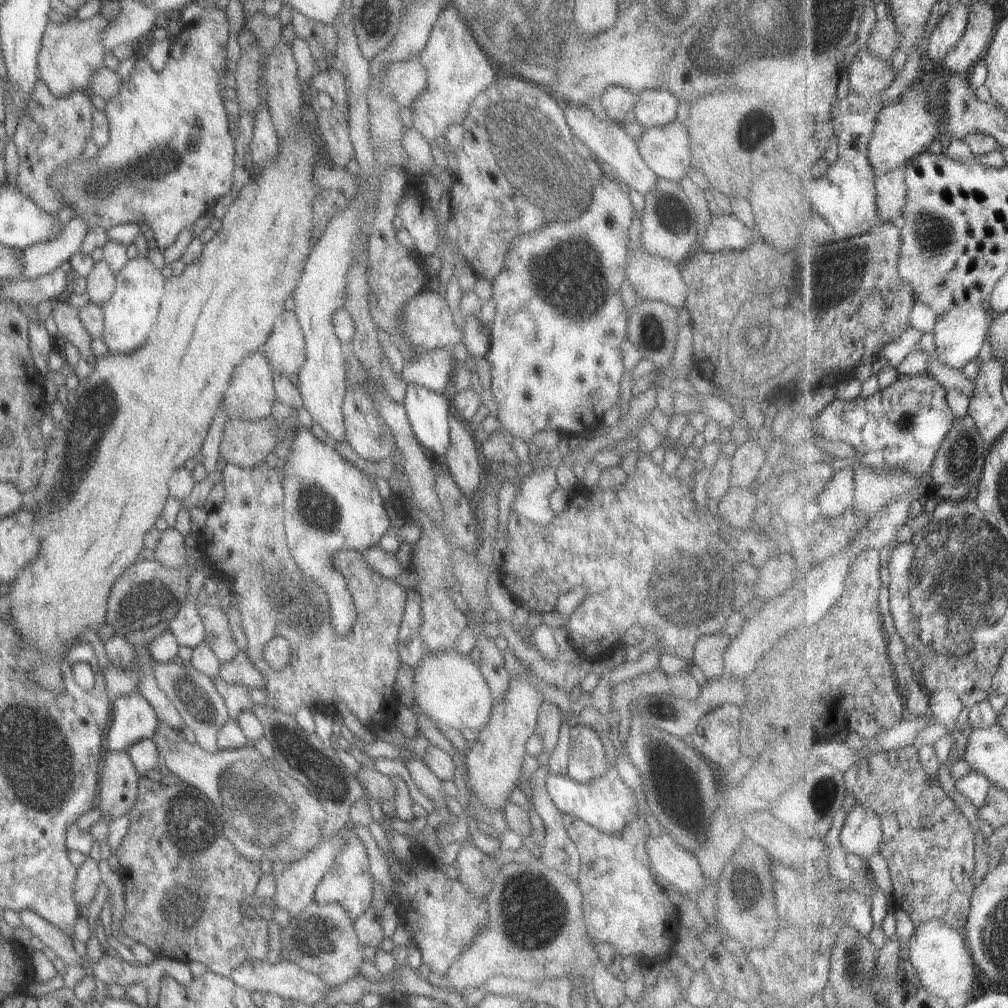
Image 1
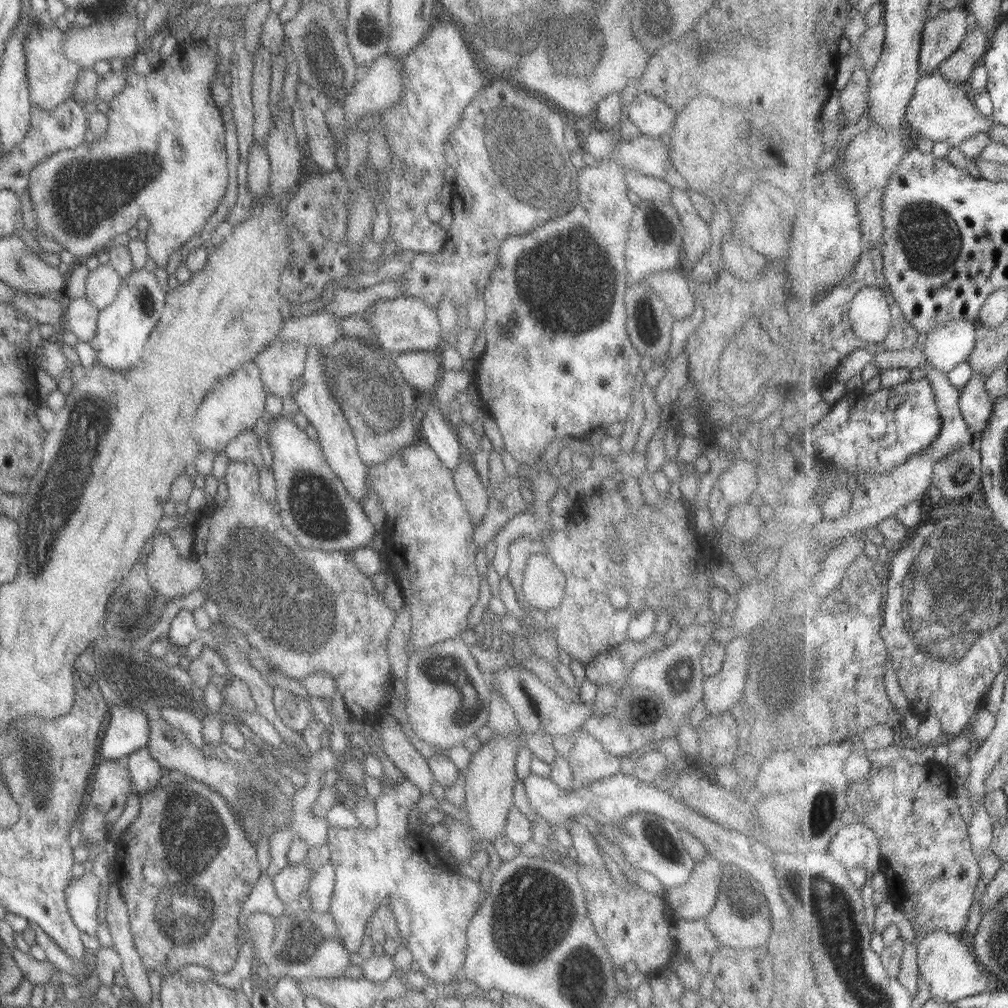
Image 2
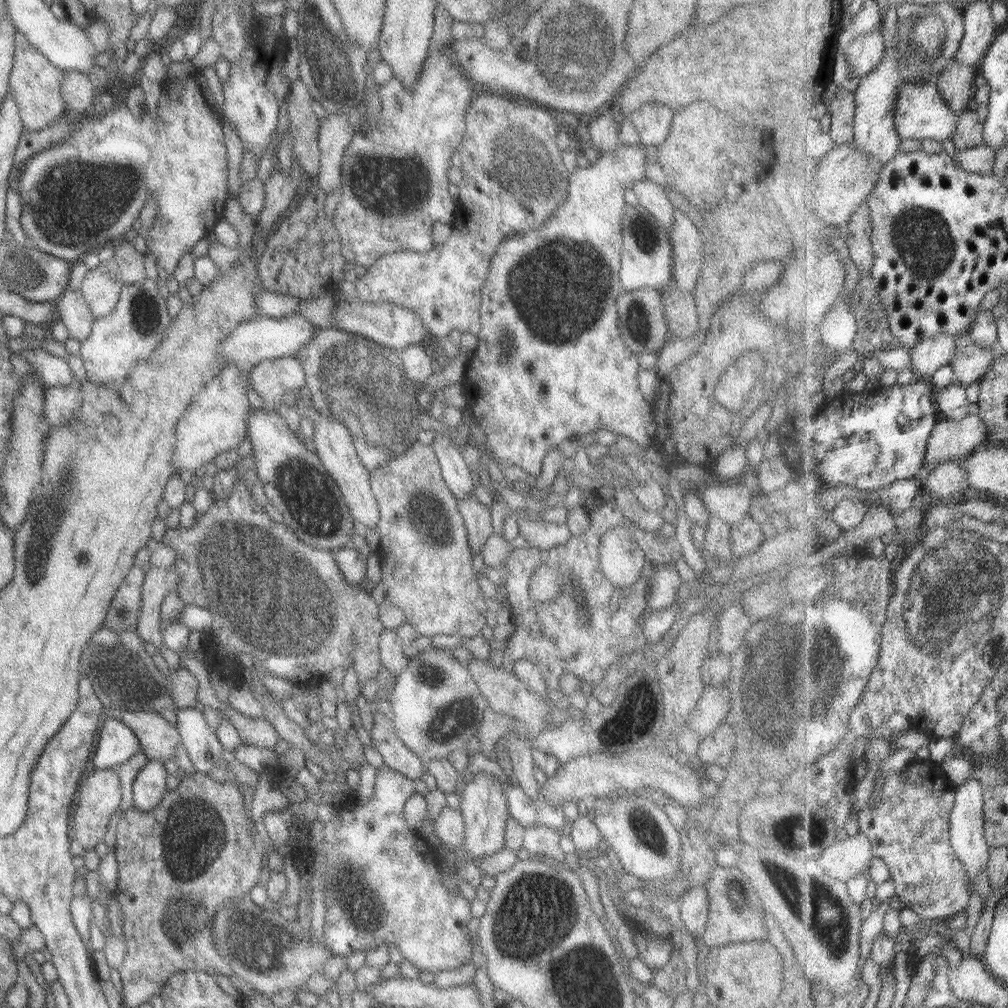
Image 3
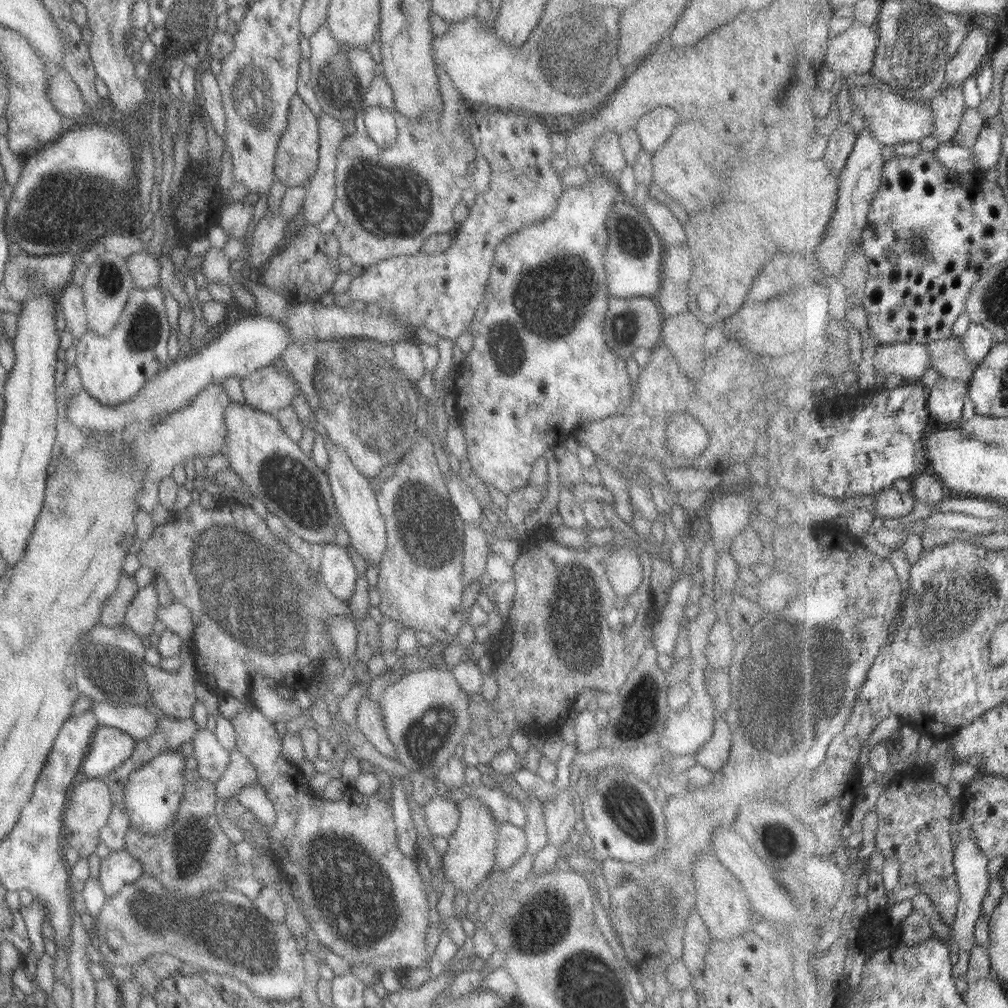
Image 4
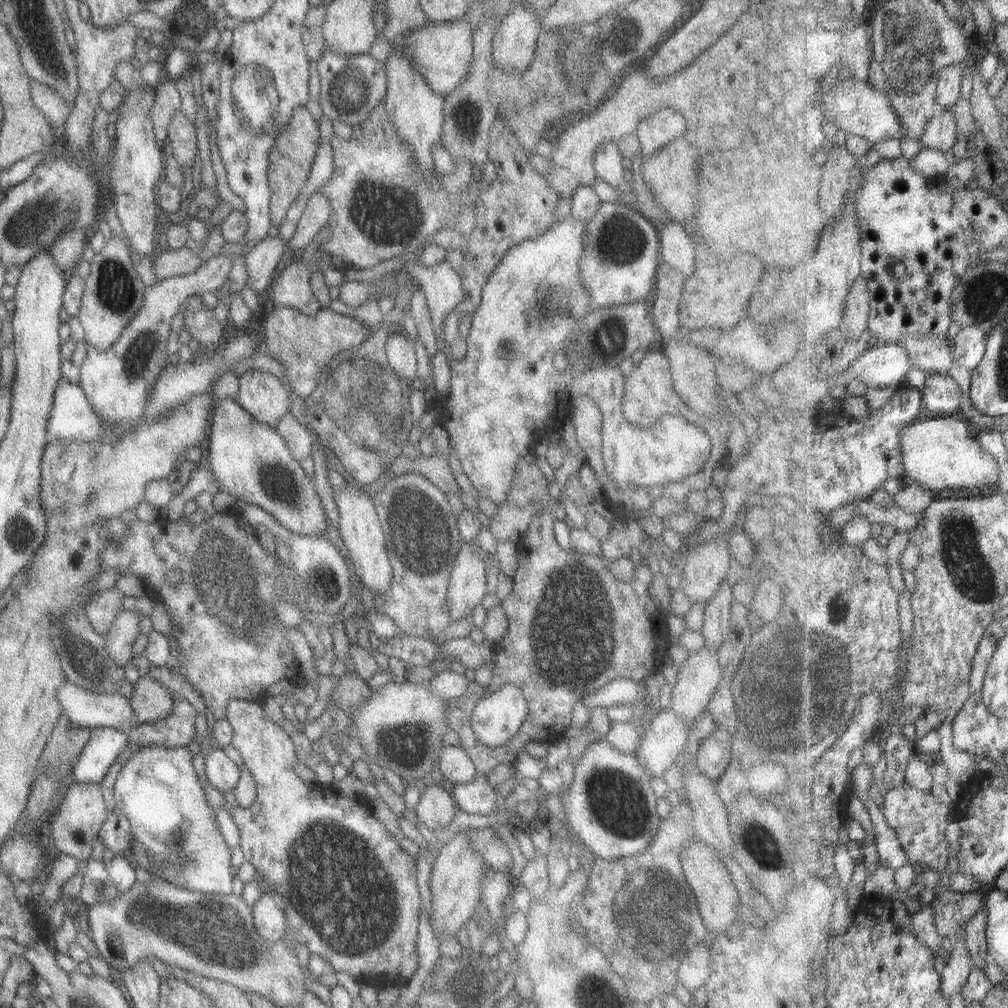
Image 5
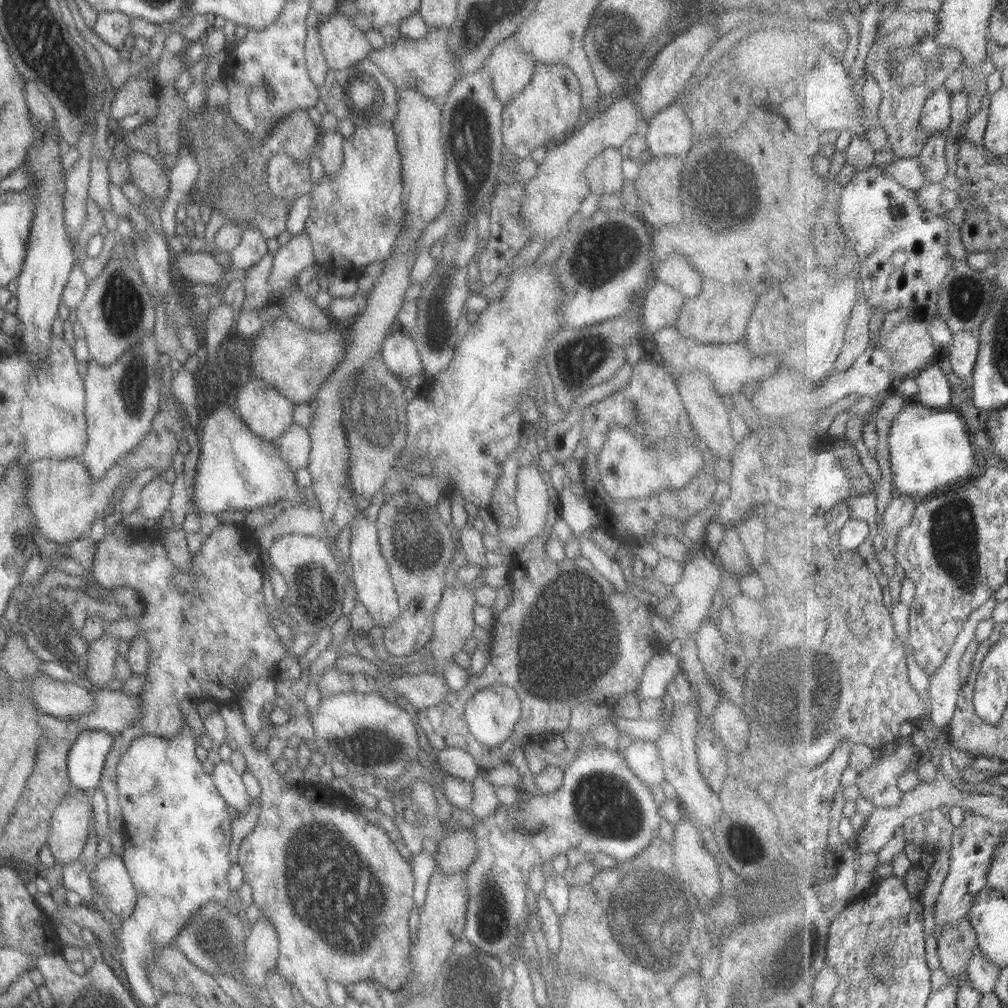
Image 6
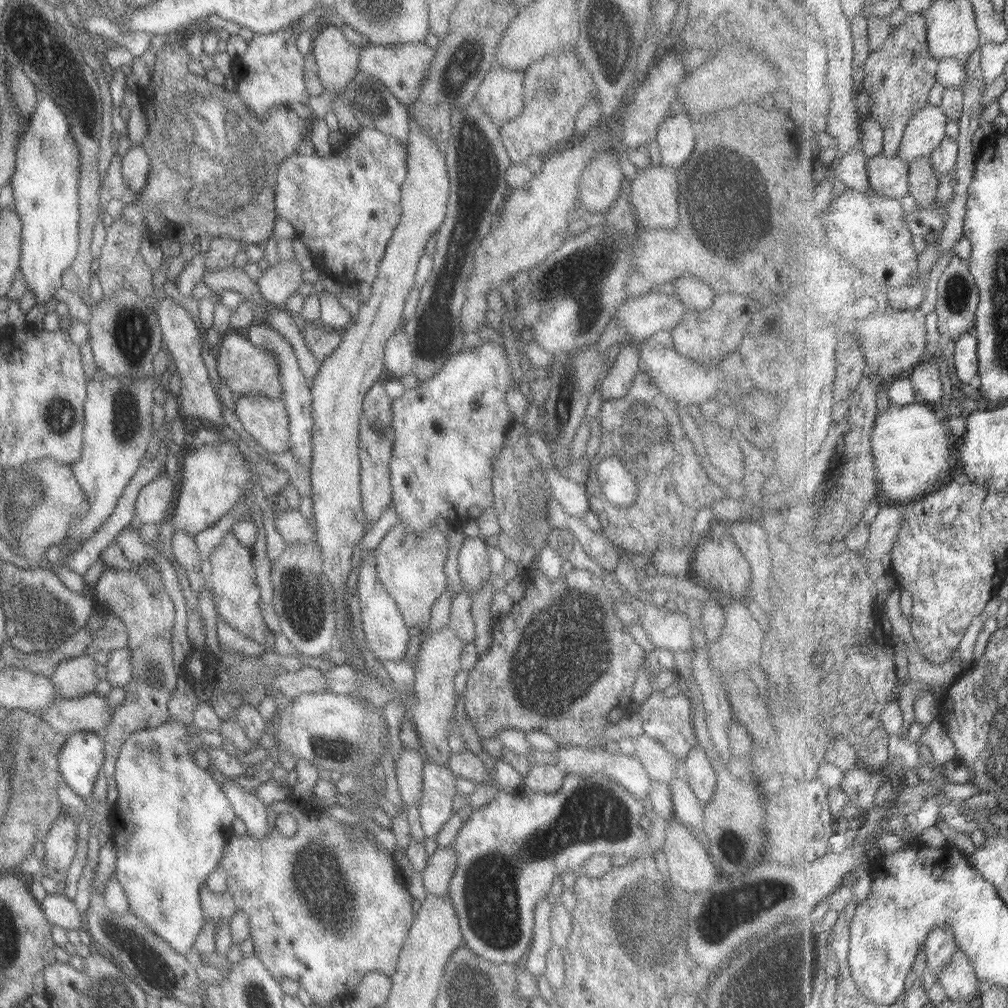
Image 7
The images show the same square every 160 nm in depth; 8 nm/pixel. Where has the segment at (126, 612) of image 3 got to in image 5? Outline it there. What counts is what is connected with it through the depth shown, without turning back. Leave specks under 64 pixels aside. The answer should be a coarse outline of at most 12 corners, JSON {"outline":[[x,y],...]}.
{"outline":[[115,586],[84,604],[91,629],[104,636],[121,610]]}

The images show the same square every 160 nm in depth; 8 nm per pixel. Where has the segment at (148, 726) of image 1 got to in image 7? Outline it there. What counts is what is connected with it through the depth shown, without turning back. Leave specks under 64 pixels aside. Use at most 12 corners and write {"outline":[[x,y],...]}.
{"outline":[[66,736],[58,752],[62,783],[89,800],[102,762],[101,737]]}

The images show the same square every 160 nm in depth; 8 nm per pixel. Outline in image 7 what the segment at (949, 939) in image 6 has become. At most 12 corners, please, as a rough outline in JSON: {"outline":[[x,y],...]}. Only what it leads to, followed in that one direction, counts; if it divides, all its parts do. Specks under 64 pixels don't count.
{"outline":[[960,947],[940,972],[945,998],[978,1004],[980,979]]}

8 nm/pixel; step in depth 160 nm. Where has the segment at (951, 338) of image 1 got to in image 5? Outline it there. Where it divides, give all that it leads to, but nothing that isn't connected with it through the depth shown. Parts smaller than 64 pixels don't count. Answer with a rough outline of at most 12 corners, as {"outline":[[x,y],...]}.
{"outline":[[878,342],[852,366],[858,391],[896,387],[905,347]]}

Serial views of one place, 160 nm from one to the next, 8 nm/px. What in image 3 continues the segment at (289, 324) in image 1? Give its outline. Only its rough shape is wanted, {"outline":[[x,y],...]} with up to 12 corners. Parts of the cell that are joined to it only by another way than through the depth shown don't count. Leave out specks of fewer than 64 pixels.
{"outline":[[294,356],[263,360],[247,375],[263,411],[304,386]]}

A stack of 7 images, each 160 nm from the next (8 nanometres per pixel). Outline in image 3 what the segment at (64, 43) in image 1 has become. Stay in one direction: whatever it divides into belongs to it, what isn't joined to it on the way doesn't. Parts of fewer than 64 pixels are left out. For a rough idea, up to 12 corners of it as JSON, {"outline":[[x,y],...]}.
{"outline":[[14,32],[8,94],[22,132],[64,114],[63,70]]}

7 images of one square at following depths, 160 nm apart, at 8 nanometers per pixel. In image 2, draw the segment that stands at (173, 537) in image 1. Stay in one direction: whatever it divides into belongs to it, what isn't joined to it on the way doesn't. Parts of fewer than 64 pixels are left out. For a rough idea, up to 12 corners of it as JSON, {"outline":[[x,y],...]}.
{"outline":[[154,531],[142,565],[154,595],[170,601],[198,588],[199,565]]}

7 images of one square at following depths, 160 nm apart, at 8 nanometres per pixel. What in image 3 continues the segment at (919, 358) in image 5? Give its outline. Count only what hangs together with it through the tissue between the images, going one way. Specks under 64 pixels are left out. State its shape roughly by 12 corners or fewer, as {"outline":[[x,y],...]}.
{"outline":[[961,334],[951,359],[955,383],[981,382],[998,346]]}

